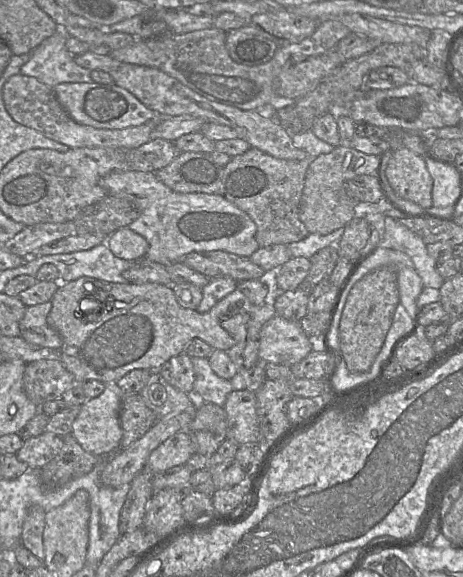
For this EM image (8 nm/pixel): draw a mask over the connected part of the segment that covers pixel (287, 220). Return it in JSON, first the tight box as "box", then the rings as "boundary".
{"box":[219,147,311,247],"boundary":[[[251,147],[237,155],[224,167],[219,194],[246,212],[257,226],[256,241],[260,247],[273,244],[288,245],[308,236],[299,219],[305,175],[311,163],[309,156],[302,160],[278,159]]]}

